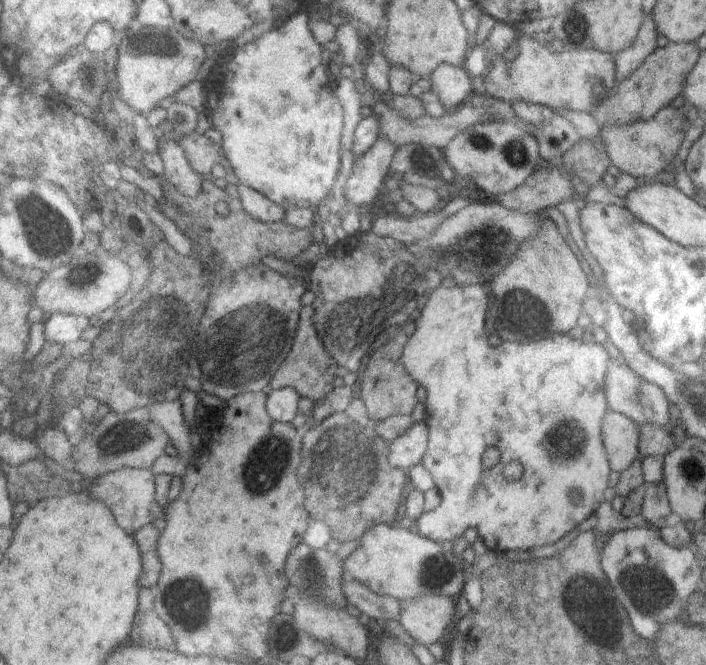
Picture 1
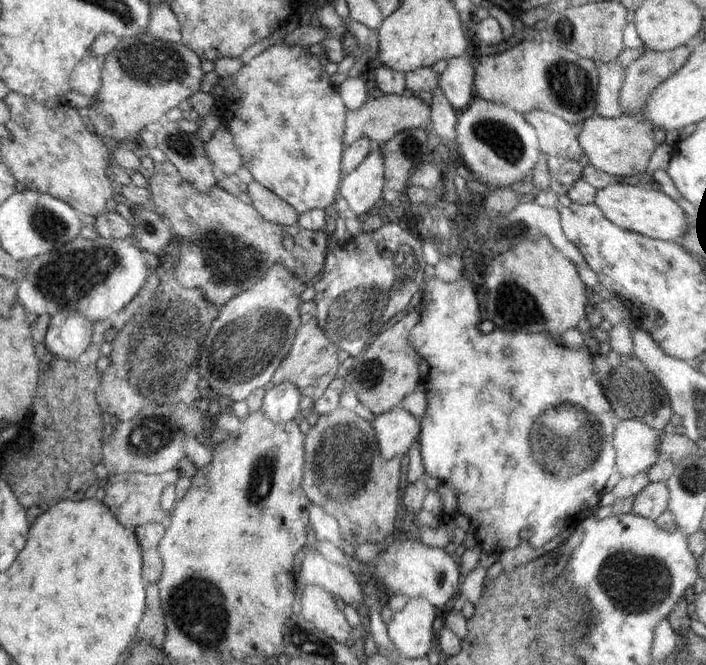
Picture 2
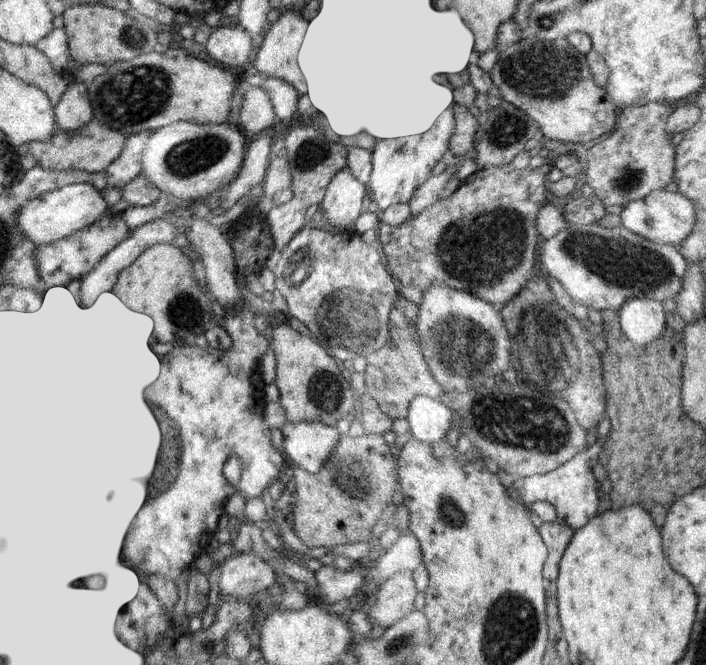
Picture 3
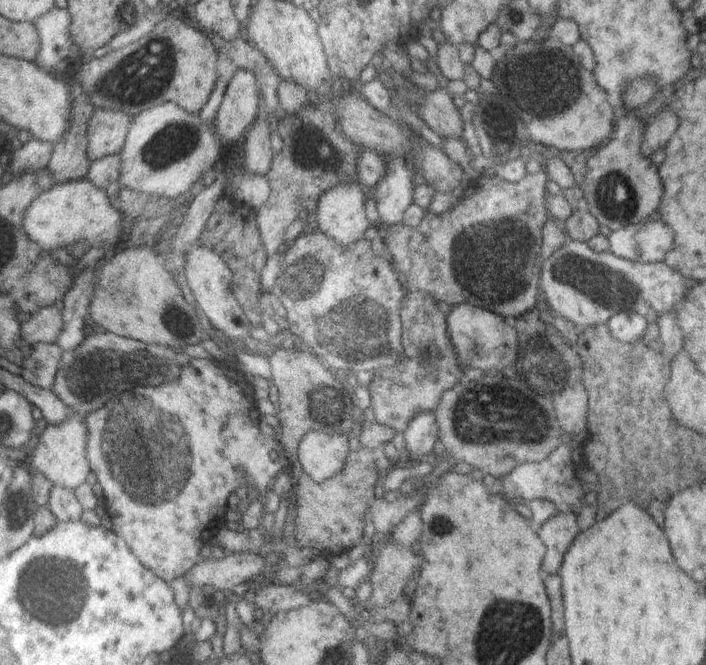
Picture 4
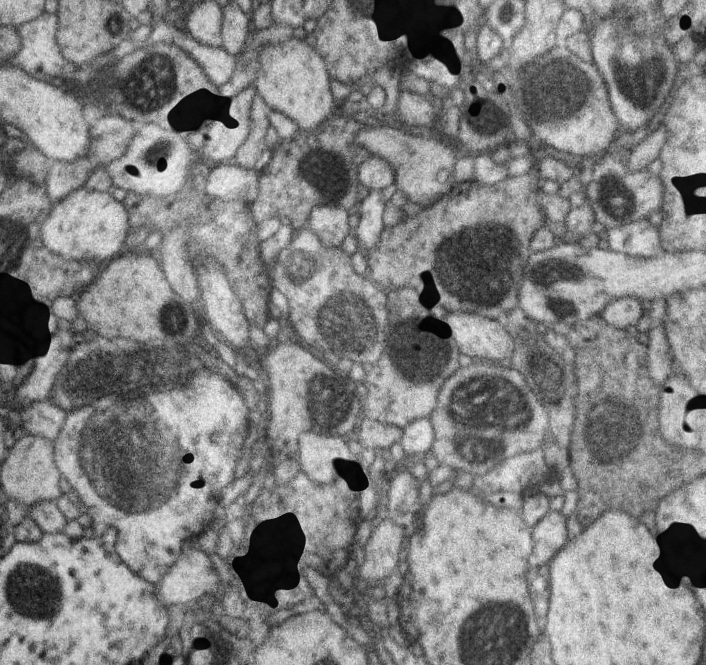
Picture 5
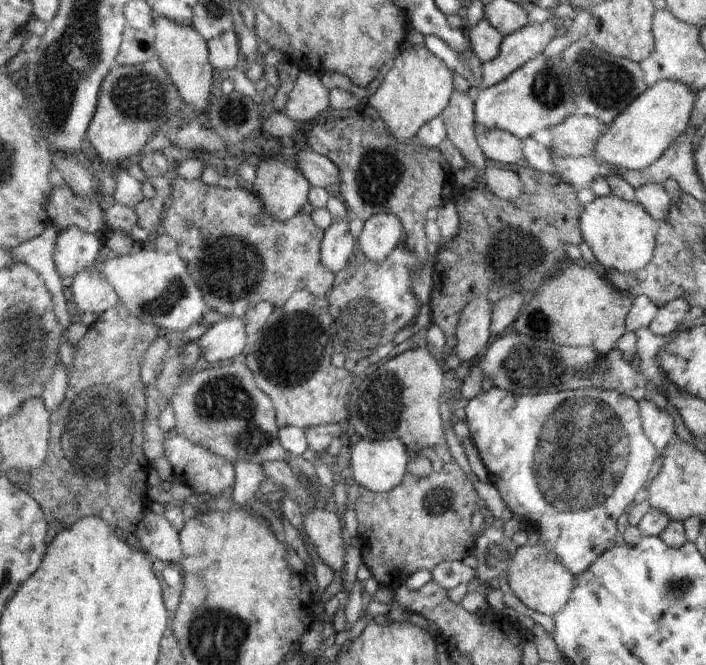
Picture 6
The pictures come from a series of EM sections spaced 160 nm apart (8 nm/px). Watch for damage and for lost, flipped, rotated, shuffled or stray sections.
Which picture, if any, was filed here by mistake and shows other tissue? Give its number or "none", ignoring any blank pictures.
none

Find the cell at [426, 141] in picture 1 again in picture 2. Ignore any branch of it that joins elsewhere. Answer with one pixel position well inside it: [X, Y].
[382, 118]

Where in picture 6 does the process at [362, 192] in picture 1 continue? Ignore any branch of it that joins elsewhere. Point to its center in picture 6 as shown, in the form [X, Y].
[380, 233]

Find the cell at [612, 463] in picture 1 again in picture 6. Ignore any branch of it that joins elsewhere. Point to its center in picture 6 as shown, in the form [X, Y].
[682, 488]

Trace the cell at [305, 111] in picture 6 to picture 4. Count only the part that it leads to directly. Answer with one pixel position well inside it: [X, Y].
[442, 116]

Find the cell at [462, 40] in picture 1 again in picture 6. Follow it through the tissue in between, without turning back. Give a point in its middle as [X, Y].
[416, 88]

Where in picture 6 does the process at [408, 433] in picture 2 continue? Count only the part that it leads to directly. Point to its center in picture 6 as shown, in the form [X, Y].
[378, 465]

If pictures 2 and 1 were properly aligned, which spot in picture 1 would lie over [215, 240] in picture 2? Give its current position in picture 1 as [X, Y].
[206, 240]

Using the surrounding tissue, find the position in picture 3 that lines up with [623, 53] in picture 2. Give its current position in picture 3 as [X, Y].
[67, 56]

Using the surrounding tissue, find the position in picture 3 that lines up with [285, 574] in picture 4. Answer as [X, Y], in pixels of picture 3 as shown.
[279, 579]

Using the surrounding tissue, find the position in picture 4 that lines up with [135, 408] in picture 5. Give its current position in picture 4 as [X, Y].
[146, 405]

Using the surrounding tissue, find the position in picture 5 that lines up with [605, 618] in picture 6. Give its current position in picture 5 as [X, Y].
[100, 618]

